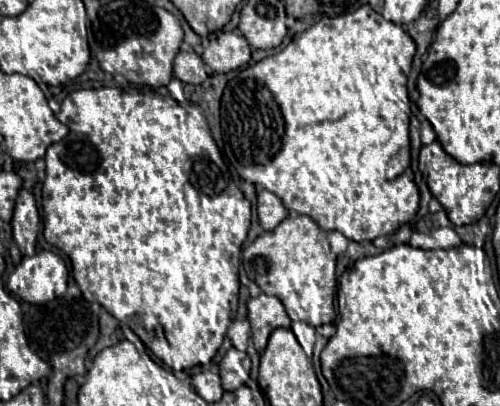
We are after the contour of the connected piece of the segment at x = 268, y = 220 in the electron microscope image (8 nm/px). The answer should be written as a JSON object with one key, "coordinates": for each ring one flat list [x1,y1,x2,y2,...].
{"coordinates":[[261,191,257,195,257,213,259,213,259,223,265,231,275,229,275,225,279,225,287,217,285,205,271,191]]}

